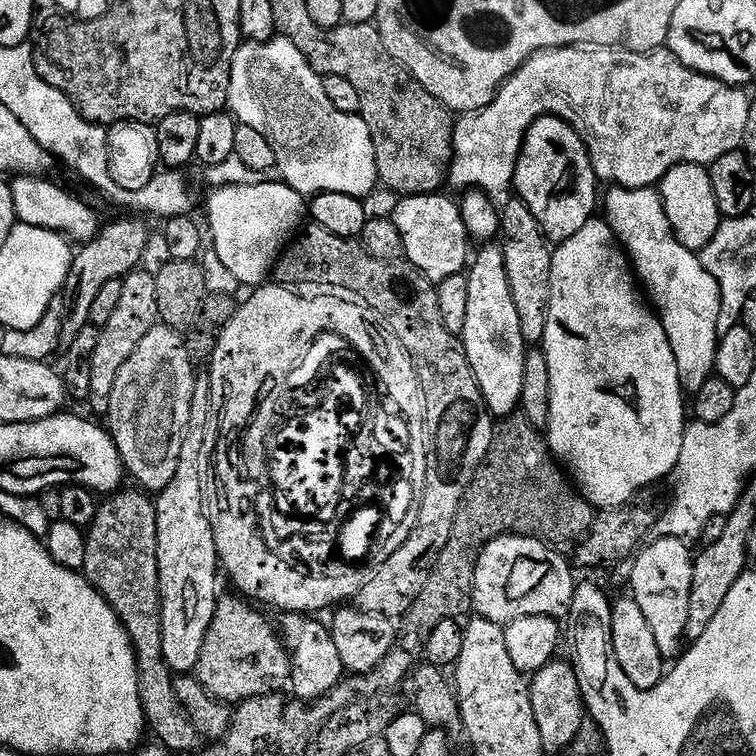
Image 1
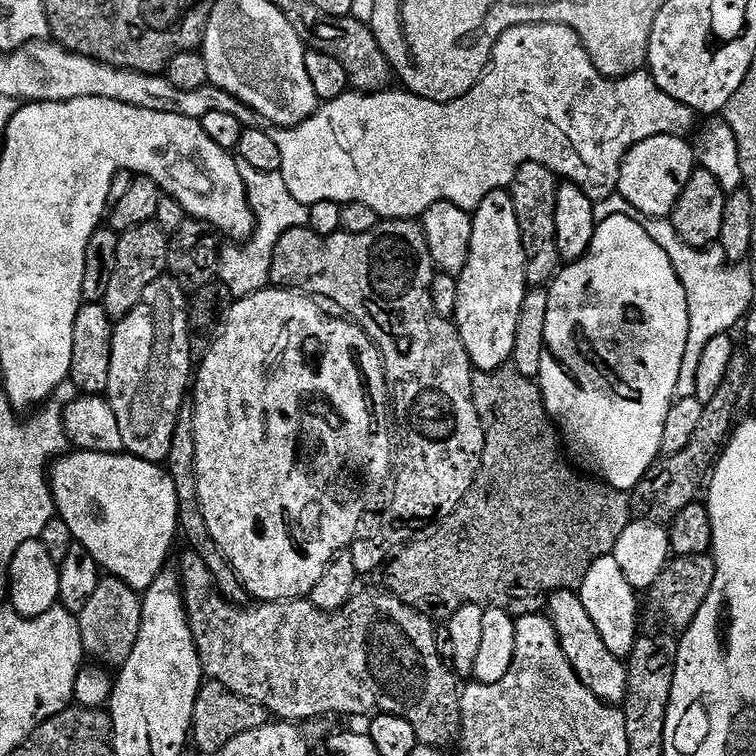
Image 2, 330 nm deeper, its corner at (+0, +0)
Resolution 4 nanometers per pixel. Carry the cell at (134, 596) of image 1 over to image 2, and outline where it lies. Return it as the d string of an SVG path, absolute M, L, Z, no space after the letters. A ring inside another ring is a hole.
M109 575L100 579L98 590L90 594L86 606L78 614L82 646L97 665L118 670L126 662L126 658L130 658L134 642L138 642L138 630L142 626L143 605L141 593L133 590L126 582Z

